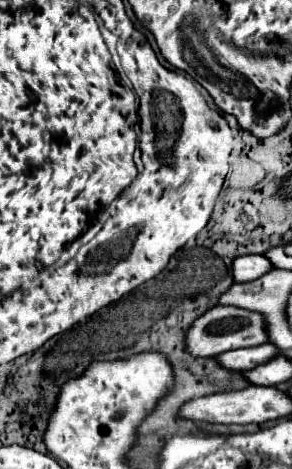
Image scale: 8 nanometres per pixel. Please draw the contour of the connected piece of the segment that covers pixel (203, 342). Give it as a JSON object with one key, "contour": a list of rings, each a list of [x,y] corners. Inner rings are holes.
{"contour":[[[216,305],[200,319],[196,319],[196,323],[190,327],[188,331],[190,335],[186,337],[186,347],[190,353],[194,353],[194,357],[208,357],[208,355],[220,355],[230,349],[256,347],[268,341],[264,325],[266,317],[262,317],[262,313],[248,313],[248,309]]]}

